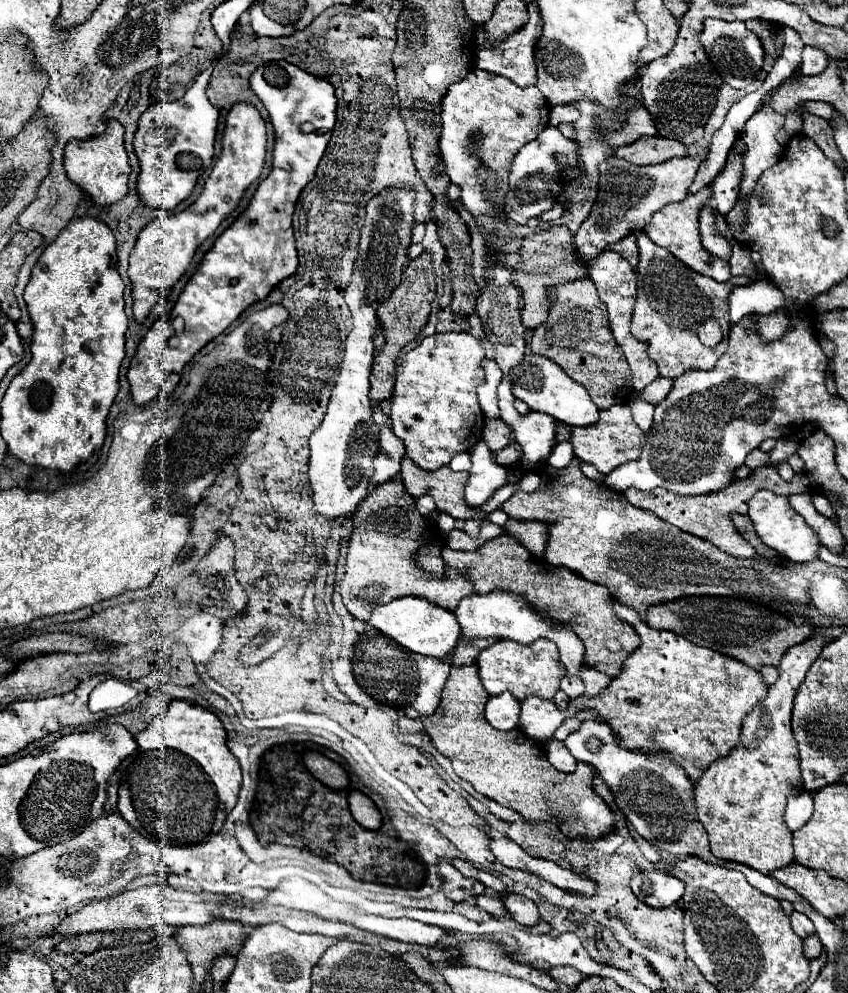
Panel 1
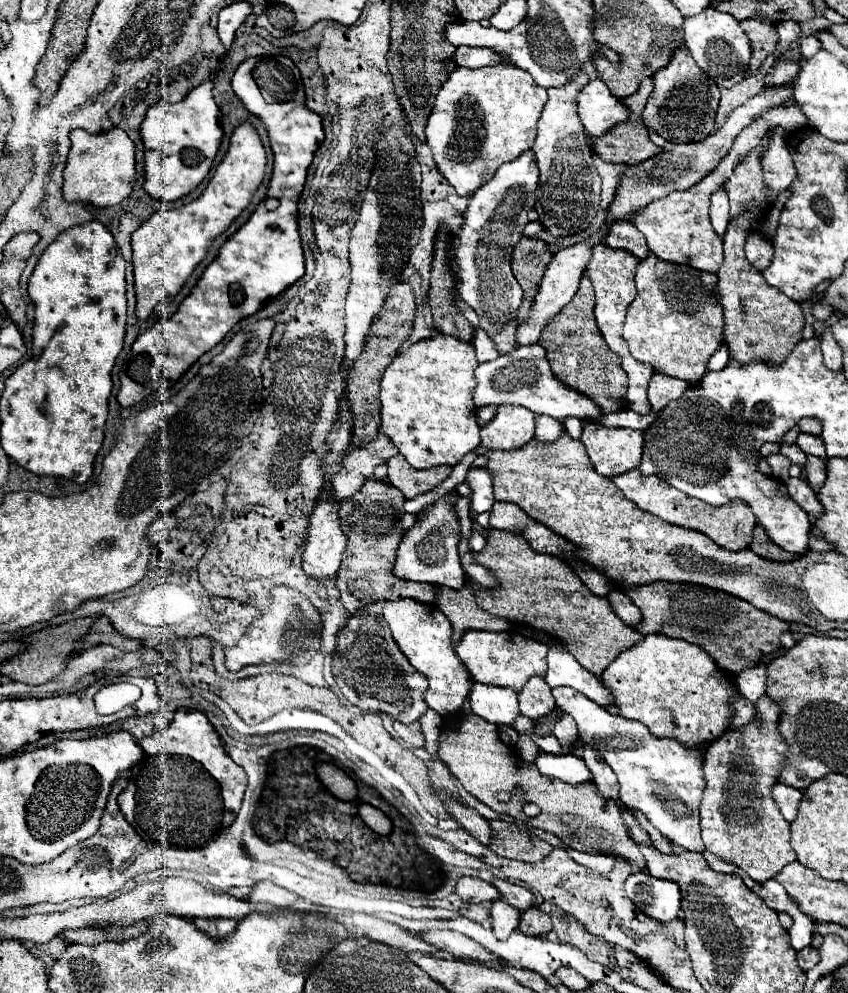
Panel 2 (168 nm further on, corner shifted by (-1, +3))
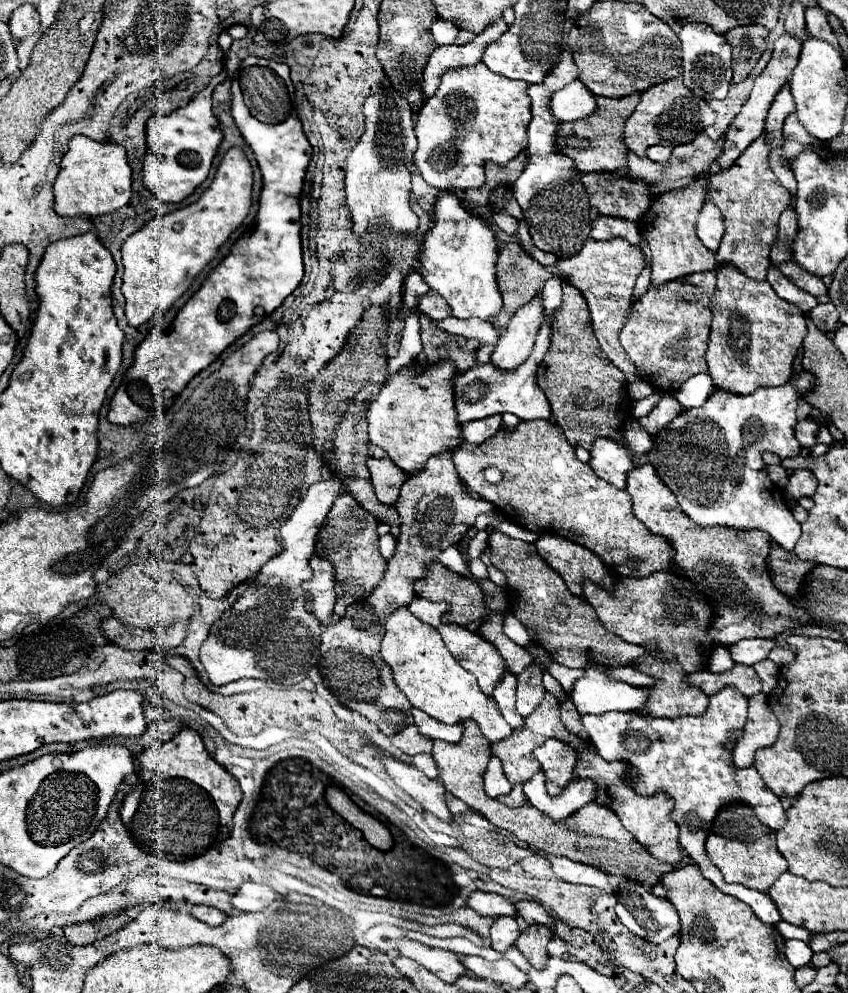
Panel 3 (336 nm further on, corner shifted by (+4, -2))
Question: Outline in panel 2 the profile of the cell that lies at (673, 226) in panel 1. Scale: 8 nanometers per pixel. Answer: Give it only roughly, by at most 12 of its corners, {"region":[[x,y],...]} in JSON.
{"region":[[795,104],[771,108],[735,138],[699,184],[637,212],[633,224],[667,262],[717,272],[723,244],[711,194],[771,126],[807,124]]}

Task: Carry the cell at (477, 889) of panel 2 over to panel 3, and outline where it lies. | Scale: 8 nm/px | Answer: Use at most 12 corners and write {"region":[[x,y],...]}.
{"region":[[474,891],[468,905],[488,917],[516,917],[516,905],[496,893]]}

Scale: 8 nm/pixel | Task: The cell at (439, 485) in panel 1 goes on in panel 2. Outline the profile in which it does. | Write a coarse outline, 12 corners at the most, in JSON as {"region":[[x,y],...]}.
{"region":[[401,454],[387,462],[405,498],[437,488],[451,466],[417,470]]}

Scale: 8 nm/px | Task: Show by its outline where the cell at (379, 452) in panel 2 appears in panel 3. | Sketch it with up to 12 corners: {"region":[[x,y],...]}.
{"region":[[314,483],[282,551],[212,623],[214,687],[294,683],[318,665],[304,609],[316,533],[340,493]]}

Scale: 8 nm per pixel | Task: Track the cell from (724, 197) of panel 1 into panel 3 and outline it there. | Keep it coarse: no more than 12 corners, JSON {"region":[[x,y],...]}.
{"region":[[706,201],[696,221],[696,235],[710,251],[724,235],[724,217]]}

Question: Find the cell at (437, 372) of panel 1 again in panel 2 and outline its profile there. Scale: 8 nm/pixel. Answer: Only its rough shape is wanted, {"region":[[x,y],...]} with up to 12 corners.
{"region":[[447,334],[381,380],[381,432],[413,468],[479,446],[479,362]]}

